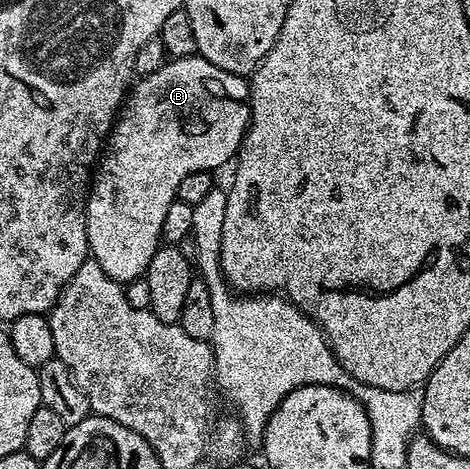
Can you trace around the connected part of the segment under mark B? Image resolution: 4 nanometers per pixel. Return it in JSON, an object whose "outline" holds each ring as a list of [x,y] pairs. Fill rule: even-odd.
{"outline":[[[199,55],[165,60],[164,64],[158,67],[153,74],[139,78],[131,86],[130,92],[127,94],[126,100],[113,124],[112,131],[106,138],[106,148],[95,166],[88,195],[88,251],[91,260],[96,261],[98,267],[102,267],[102,271],[106,271],[106,275],[110,275],[110,279],[127,283],[141,280],[147,274],[150,259],[162,245],[160,224],[166,215],[166,211],[170,208],[170,203],[178,200],[176,192],[178,187],[182,187],[182,179],[186,179],[186,175],[190,175],[194,171],[217,171],[216,169],[222,168],[227,161],[229,164],[239,153],[244,135],[248,132],[248,120],[252,114],[249,97],[250,85],[243,76],[222,71],[211,65],[205,57]]]}

